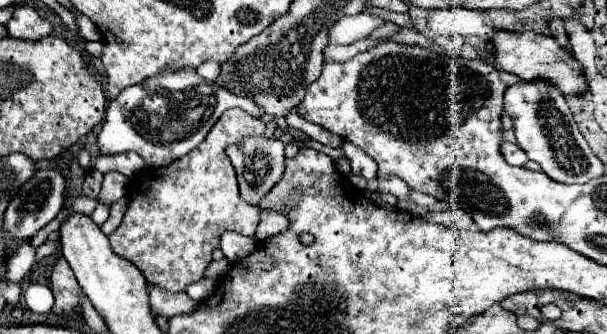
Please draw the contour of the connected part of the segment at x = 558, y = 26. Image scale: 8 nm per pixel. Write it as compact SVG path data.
M561 19L551 21L551 35L553 35L553 39L557 39L557 43L561 43L561 47L565 47L569 51L569 35L567 35L565 23Z

